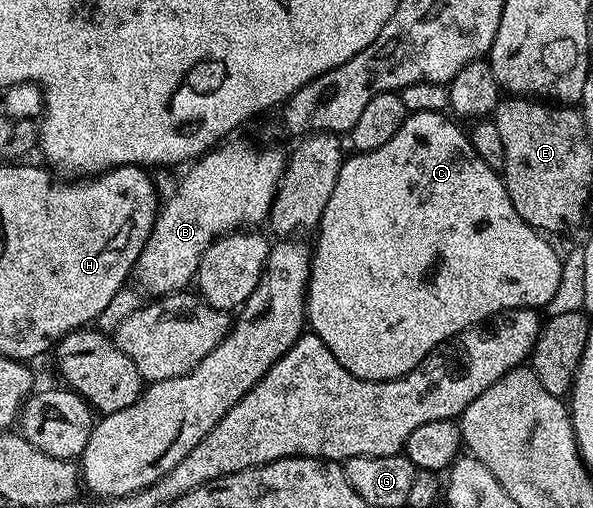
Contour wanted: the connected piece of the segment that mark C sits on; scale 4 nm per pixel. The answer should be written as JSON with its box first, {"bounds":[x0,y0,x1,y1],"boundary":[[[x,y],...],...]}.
{"bounds":[306,111,562,382],"boundary":[[[414,111],[405,118],[402,128],[398,128],[398,132],[394,132],[394,136],[390,136],[390,140],[382,144],[382,148],[361,150],[345,157],[338,172],[338,184],[334,184],[334,193],[326,204],[326,212],[322,212],[308,277],[306,322],[311,333],[317,334],[322,344],[326,344],[330,352],[334,352],[334,360],[338,360],[338,364],[342,364],[346,372],[362,380],[385,382],[409,374],[433,348],[441,346],[448,338],[466,328],[477,326],[479,322],[487,322],[505,310],[536,310],[547,307],[562,283],[561,255],[556,255],[555,248],[547,242],[549,239],[541,231],[526,224],[526,220],[522,220],[522,216],[514,212],[514,208],[508,204],[503,177],[492,170],[486,160],[477,156],[471,137],[465,131],[463,134],[451,120],[453,121],[444,112]]]}

